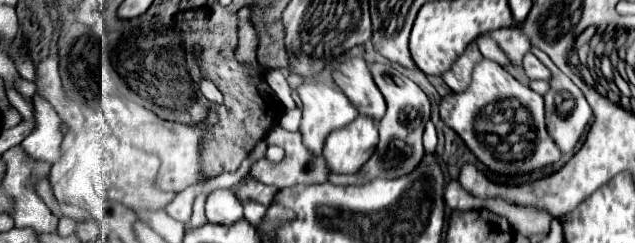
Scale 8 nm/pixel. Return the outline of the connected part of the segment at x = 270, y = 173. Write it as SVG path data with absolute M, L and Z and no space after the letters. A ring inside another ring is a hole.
M275 127L266 137L267 145L278 145L285 150L285 159L277 165L261 159L253 165L251 169L251 177L255 177L259 183L267 183L267 185L275 185L279 189L285 187L295 187L295 185L315 185L315 183L327 183L329 181L329 167L323 155L315 155L311 153L311 149L307 149L303 145L303 139L300 132L290 132L283 127Z

